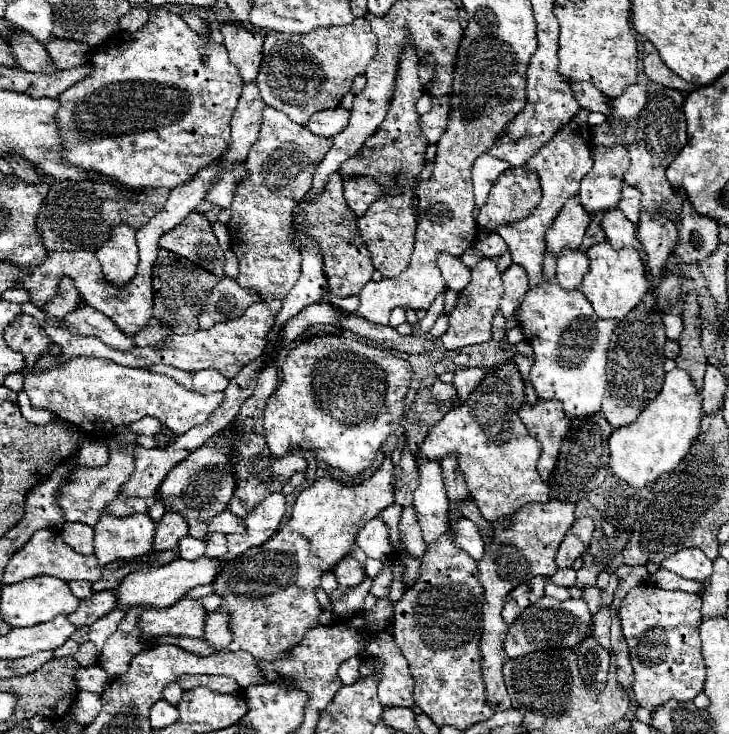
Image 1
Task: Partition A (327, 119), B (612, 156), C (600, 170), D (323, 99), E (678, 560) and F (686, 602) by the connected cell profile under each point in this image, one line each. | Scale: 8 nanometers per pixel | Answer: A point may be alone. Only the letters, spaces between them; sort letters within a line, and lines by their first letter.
A
B C
D
E
F

